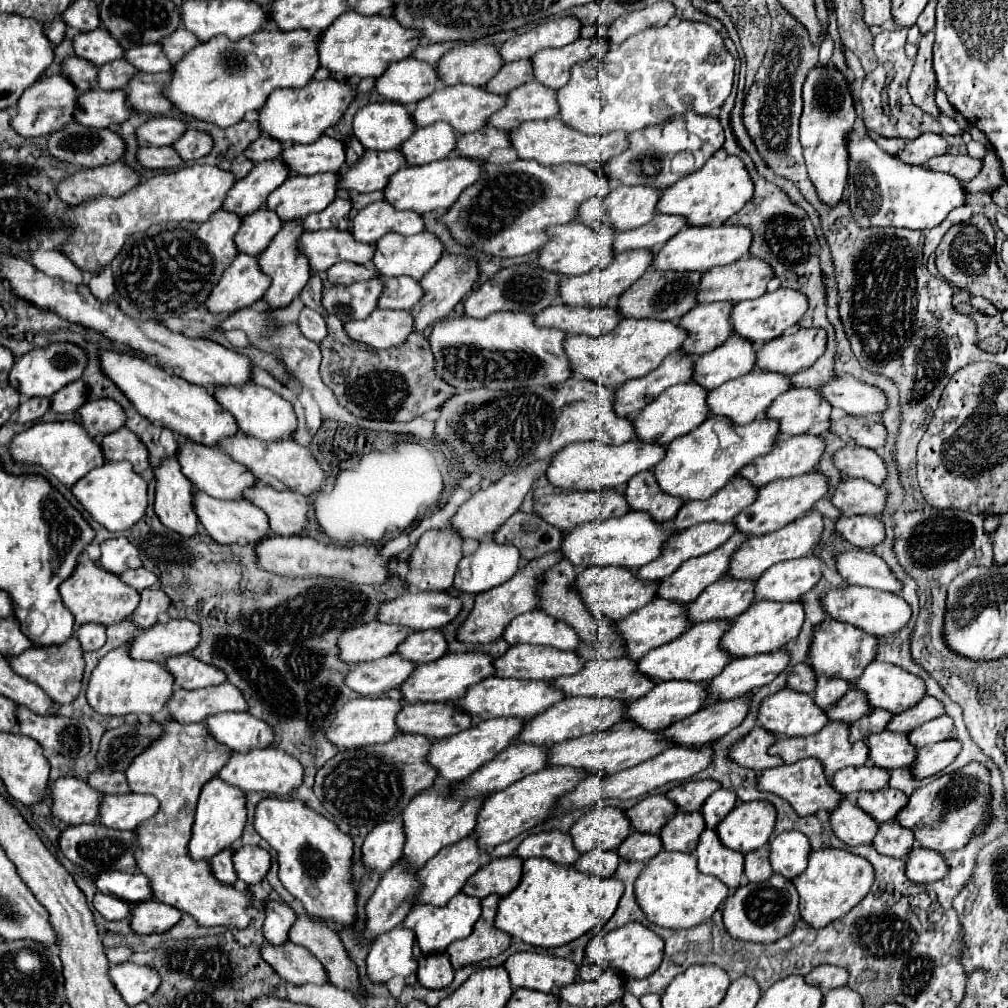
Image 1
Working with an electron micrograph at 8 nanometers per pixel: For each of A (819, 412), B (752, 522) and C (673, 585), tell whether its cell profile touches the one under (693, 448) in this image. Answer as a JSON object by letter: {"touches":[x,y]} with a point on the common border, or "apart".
{"A":{"touches":[774,420]},"B":"apart","C":"apart"}

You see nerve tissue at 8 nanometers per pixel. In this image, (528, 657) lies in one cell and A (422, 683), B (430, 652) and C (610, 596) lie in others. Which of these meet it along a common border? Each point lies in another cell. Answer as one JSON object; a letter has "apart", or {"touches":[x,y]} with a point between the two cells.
{"A":{"touches":[493,667]},"B":"apart","C":"apart"}

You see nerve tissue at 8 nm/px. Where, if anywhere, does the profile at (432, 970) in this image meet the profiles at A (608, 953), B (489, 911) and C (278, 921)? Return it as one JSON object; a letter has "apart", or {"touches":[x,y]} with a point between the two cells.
{"A":"apart","B":{"touches":[449,960]},"C":"apart"}

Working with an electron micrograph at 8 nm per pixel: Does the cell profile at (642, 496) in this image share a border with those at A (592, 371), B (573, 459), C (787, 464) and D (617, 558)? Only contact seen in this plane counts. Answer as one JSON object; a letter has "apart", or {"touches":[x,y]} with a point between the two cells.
{"A":"apart","B":{"touches":[637,474]},"C":"apart","D":{"touches":[648,514]}}

